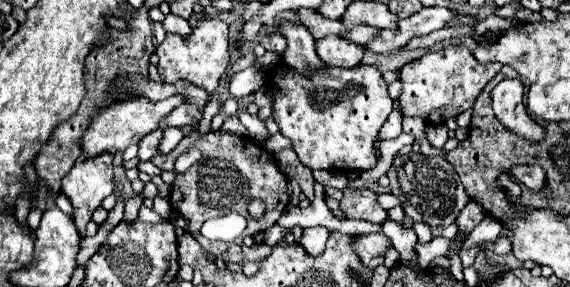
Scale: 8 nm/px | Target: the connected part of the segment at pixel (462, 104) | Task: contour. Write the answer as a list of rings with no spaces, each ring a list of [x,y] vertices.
[[[447,46],[439,52],[429,52],[403,66],[399,104],[405,116],[419,116],[427,124],[443,124],[445,120],[471,110],[475,98],[499,70],[501,66],[495,62],[487,66],[479,64],[465,46]]]

